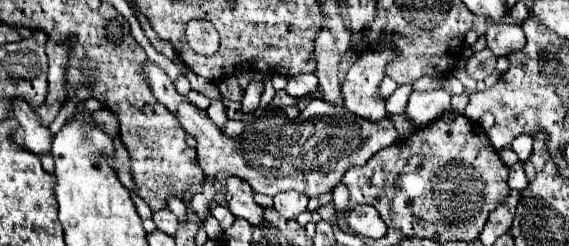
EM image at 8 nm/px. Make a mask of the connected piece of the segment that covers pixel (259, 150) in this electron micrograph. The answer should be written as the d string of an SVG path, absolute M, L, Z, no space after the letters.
M142 61L142 73L150 83L152 95L172 111L180 125L196 139L198 163L208 177L216 173L236 175L252 185L256 193L278 195L282 191L300 191L308 197L330 193L344 173L354 165L364 165L374 153L384 147L390 147L398 139L398 131L388 119L378 123L370 123L350 113L348 109L334 109L332 105L324 105L320 99L312 99L300 113L300 117L260 117L256 119L240 137L230 139L222 133L222 129L200 111L188 97L180 95L166 75L166 71L154 61Z

